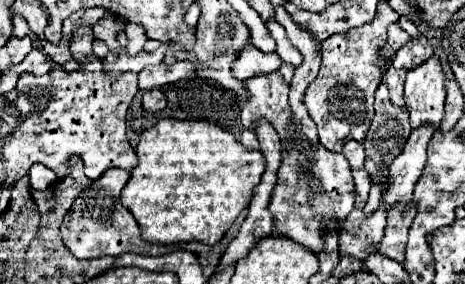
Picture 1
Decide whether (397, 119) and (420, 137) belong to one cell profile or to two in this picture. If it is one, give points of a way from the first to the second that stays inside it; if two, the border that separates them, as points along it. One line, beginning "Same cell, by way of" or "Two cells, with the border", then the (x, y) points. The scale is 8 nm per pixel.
Two cells, with the border (388, 167), (392, 165), (393, 160), (404, 149), (404, 145), (408, 141), (413, 128)

